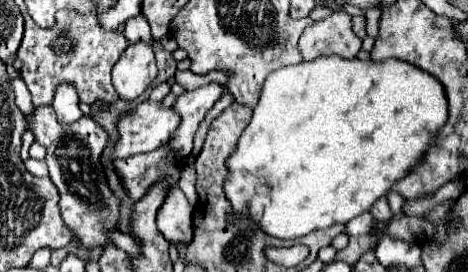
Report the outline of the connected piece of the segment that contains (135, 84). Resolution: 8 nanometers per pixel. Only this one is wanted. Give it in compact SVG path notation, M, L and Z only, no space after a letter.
M131 45L113 67L113 87L121 101L135 101L157 77L151 45Z

